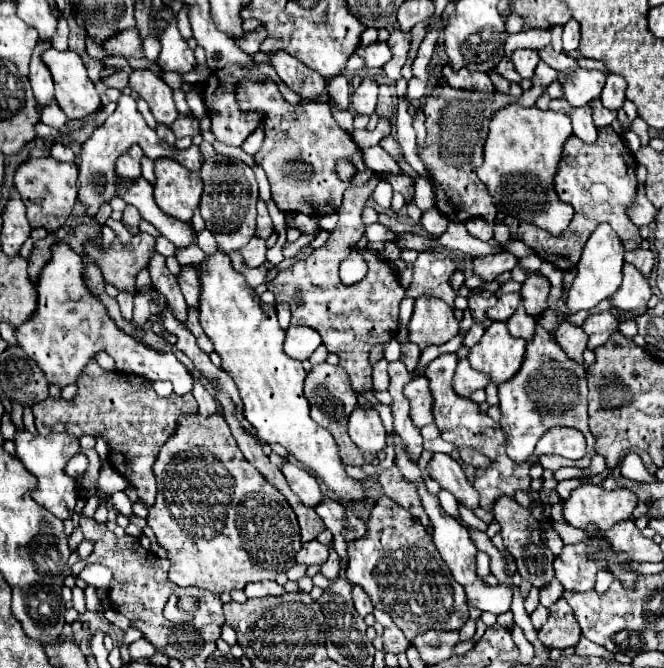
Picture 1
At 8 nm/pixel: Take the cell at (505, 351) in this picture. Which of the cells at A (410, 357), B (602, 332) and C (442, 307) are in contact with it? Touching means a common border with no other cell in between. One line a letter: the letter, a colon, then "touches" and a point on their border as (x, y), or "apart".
A: apart
B: apart
C: apart

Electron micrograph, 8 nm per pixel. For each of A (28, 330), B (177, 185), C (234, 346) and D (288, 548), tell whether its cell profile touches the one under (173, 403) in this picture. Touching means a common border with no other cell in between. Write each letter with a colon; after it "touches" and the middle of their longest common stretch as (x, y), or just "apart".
A: touches (134, 375)
B: apart
C: apart
D: touches (160, 450)

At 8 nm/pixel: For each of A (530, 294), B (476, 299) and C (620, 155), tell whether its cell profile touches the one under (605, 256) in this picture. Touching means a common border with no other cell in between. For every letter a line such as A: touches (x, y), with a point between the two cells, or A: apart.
A: apart
B: apart
C: touches (614, 231)

